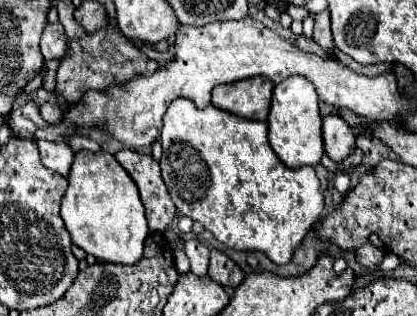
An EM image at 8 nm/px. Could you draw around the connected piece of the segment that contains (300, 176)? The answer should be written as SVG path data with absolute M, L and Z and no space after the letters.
M180 97L170 103L164 115L160 139L164 153L160 167L168 193L182 215L200 221L226 247L238 251L262 251L276 265L286 265L310 227L318 223L324 209L324 197L314 169L288 169L272 151L266 133L268 125L264 121L244 119L214 105L196 109L194 101Z

